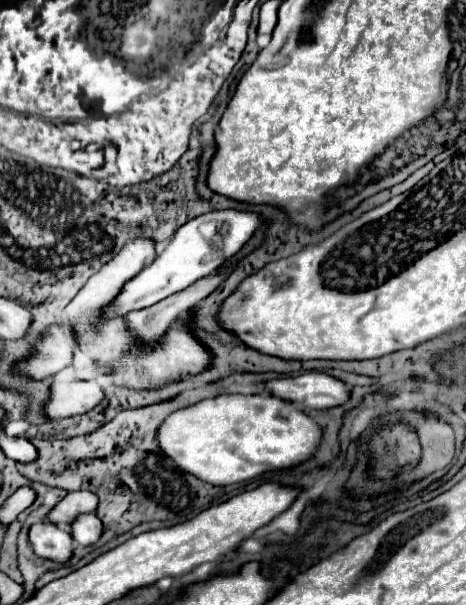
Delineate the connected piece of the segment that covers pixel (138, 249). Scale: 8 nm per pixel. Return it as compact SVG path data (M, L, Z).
M134 238L126 242L126 246L110 262L106 262L96 274L88 278L84 288L66 306L66 320L72 326L78 348L92 362L100 362L100 366L112 366L112 374L108 374L108 378L114 386L130 390L144 390L144 386L164 386L164 382L176 382L176 378L196 376L200 370L208 370L208 362L212 362L208 358L208 350L204 350L202 342L188 328L188 318L178 318L174 324L170 324L160 342L148 346L148 342L136 342L136 338L132 338L124 316L106 316L104 310L118 298L124 280L128 280L124 278L124 264L142 264L142 258L156 258L156 254L156 242L150 238Z

